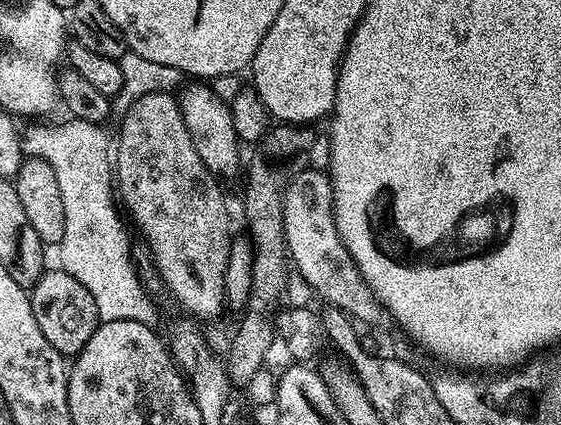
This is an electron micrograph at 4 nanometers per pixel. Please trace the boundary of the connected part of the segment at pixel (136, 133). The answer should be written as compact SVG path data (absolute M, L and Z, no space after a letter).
M149 92L120 121L121 136L115 139L115 185L120 200L137 222L160 280L190 316L216 320L226 310L225 274L231 246L229 207L220 182L191 145L176 94Z

